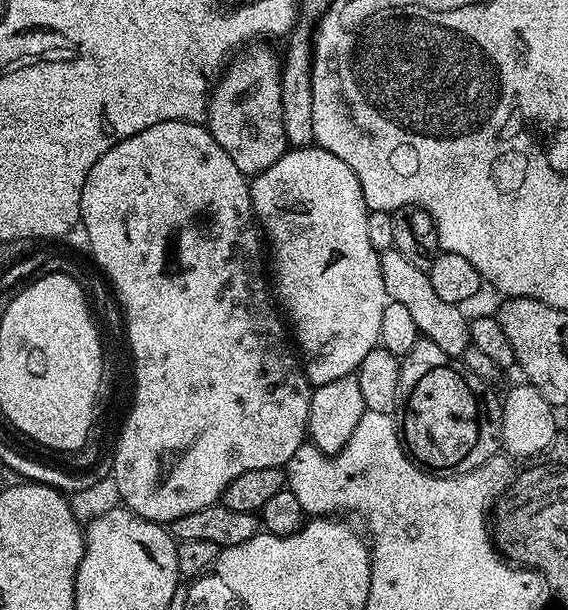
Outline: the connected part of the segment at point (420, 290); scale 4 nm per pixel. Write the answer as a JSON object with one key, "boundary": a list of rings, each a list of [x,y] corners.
{"boundary":[[[394,248],[381,253],[380,267],[382,268],[382,284],[386,284],[389,299],[402,304],[410,312],[421,335],[429,338],[434,344],[438,344],[438,348],[442,348],[442,352],[446,352],[446,356],[457,360],[463,359],[470,345],[468,340],[469,319],[464,318],[463,312],[460,311],[463,309],[459,305],[446,304],[446,300],[442,300],[438,296],[438,292],[434,292],[428,279],[427,269],[423,265],[412,262],[406,256],[402,256]]]}

